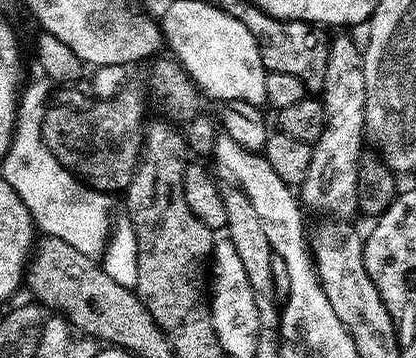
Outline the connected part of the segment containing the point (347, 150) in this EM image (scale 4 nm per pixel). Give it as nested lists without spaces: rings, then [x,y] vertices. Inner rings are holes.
[[[333,37],[329,46],[329,59],[323,88],[325,103],[325,126],[323,135],[312,142],[311,168],[307,171],[307,179],[299,187],[299,197],[306,206],[313,209],[326,209],[327,214],[337,219],[352,218],[352,213],[358,212],[357,204],[359,195],[359,171],[363,164],[361,158],[361,144],[366,144],[365,112],[367,111],[367,79],[363,75],[365,58],[360,44],[356,45],[349,37]]]

